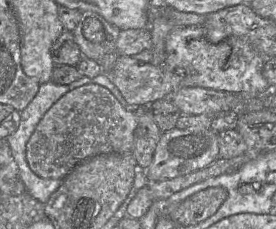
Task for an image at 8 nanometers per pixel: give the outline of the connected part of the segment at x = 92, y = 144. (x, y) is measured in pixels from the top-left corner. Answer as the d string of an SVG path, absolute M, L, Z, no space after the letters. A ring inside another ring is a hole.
M98 84L69 90L44 114L26 145L31 170L45 179L63 180L83 160L106 153L132 153L138 119L135 108L123 107Z

